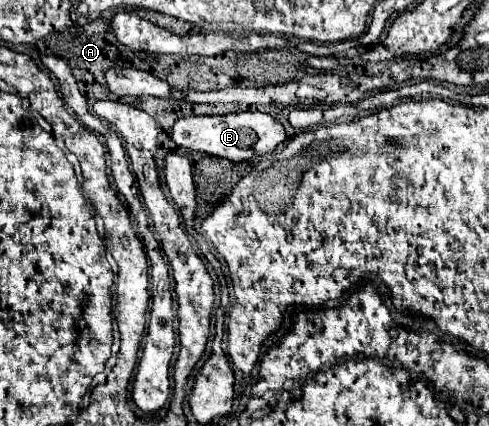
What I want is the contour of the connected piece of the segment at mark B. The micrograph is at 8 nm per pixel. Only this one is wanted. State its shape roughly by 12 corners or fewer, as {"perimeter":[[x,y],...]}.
{"perimeter":[[262,112],[186,116],[172,140],[248,162],[286,140]]}

